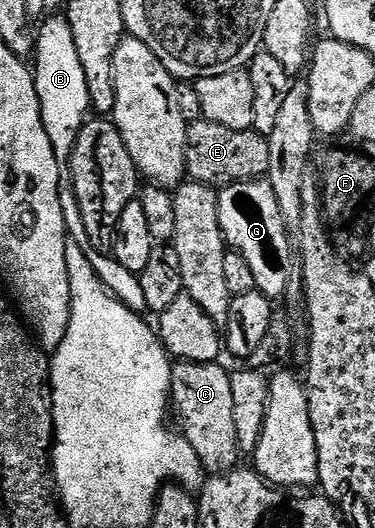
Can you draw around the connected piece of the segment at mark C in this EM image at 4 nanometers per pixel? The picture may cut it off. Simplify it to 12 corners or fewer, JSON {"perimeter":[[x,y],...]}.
{"perimeter":[[173,366],[171,402],[206,475],[238,469],[231,374]]}

